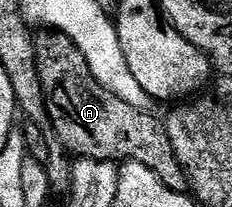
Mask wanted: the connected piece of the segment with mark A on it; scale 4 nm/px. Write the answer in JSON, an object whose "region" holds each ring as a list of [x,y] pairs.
{"region":[[[40,30],[35,35],[35,56],[55,135],[72,156],[106,163],[140,163],[153,169],[169,189],[188,190],[187,172],[177,161],[166,126],[160,120],[158,123],[150,110],[129,105],[129,101],[121,101],[121,97],[102,87],[97,77],[93,77],[89,61],[72,39],[59,31]]]}

